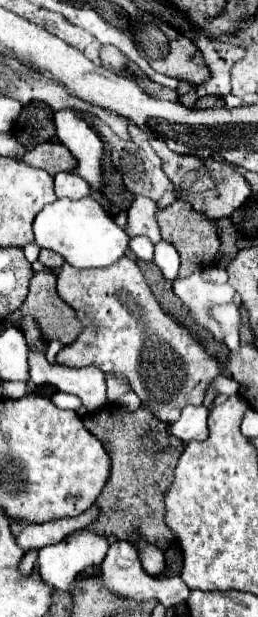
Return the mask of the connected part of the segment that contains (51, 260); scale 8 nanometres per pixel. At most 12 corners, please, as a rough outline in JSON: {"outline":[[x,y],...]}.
{"outline":[[40,250],[38,258],[46,268],[56,270],[64,258],[52,250]]}

